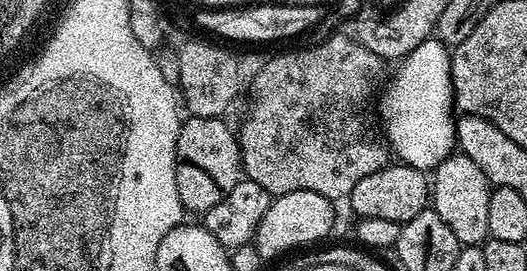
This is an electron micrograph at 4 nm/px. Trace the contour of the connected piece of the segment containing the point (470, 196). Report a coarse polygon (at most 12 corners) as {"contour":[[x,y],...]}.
{"contour":[[472,157],[432,171],[432,209],[459,244],[481,245],[492,184]]}

